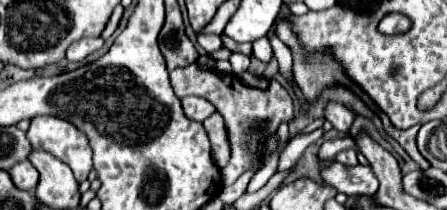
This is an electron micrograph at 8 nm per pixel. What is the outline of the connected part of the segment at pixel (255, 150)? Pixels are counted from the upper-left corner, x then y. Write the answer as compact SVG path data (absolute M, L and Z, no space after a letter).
M197 61L189 63L187 67L173 69L169 75L171 75L171 85L175 89L175 95L179 99L183 99L185 95L203 97L211 101L225 119L225 129L227 129L229 145L231 145L231 161L221 171L223 185L231 185L245 171L253 167L261 167L265 161L265 141L277 133L281 123L291 123L295 117L293 97L275 79L271 79L269 89L263 91L263 89L245 85L233 73L219 73L215 69L203 69Z

